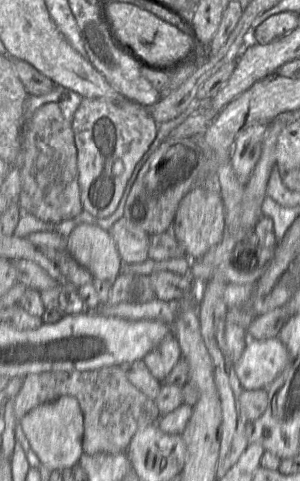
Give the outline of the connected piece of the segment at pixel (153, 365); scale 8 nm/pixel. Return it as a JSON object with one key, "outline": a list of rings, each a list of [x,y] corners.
{"outline":[[[173,332],[145,355],[143,361],[151,374],[160,382],[170,373],[182,357],[181,349]]]}

